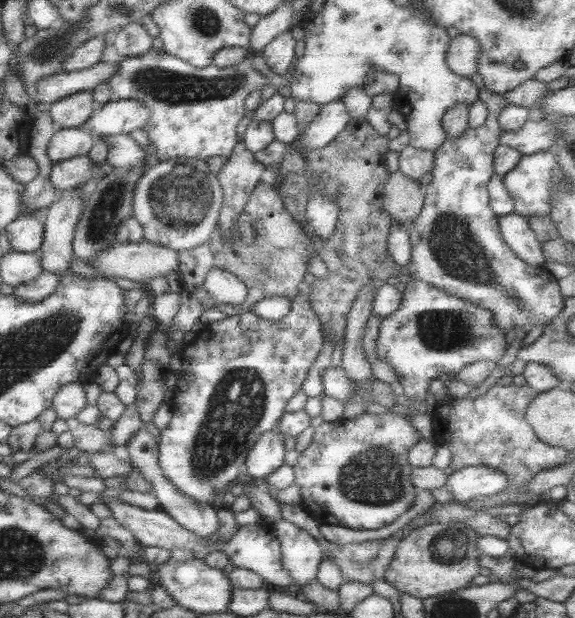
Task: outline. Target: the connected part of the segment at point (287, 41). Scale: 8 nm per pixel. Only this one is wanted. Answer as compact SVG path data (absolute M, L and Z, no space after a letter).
M290 31L279 33L258 54L274 74L285 76L296 61L295 42Z

